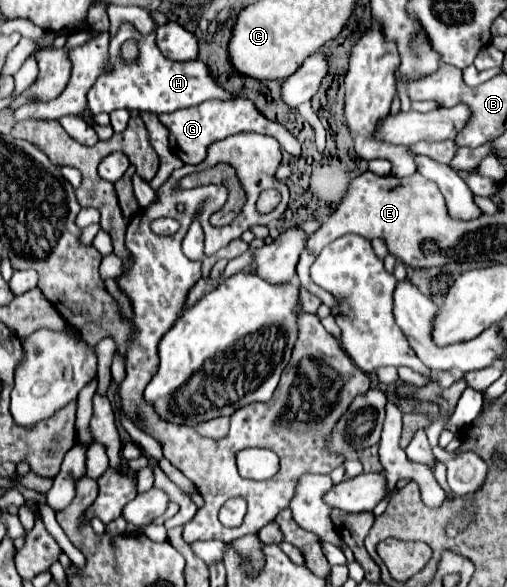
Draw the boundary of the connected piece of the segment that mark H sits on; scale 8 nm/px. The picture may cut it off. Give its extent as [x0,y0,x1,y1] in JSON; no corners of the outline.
[88,24,236,114]

